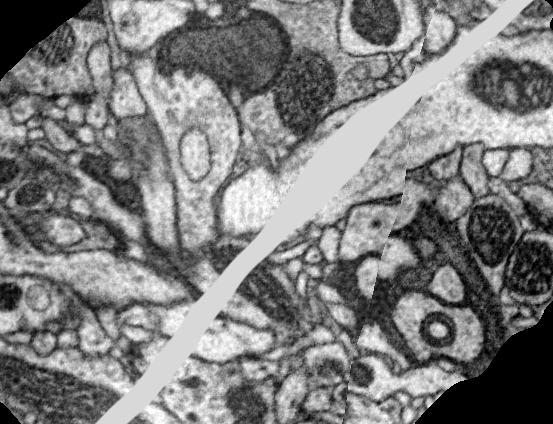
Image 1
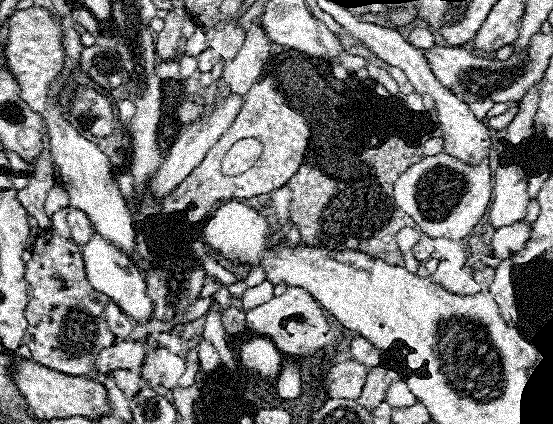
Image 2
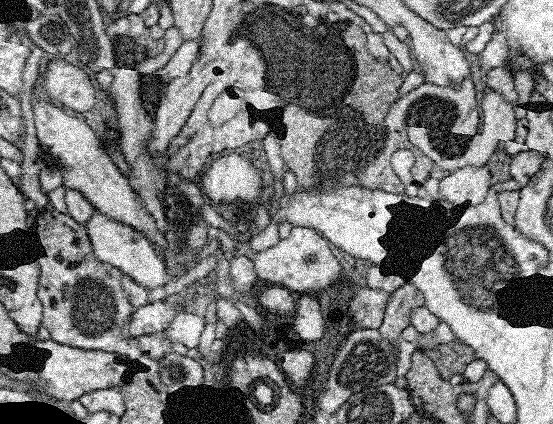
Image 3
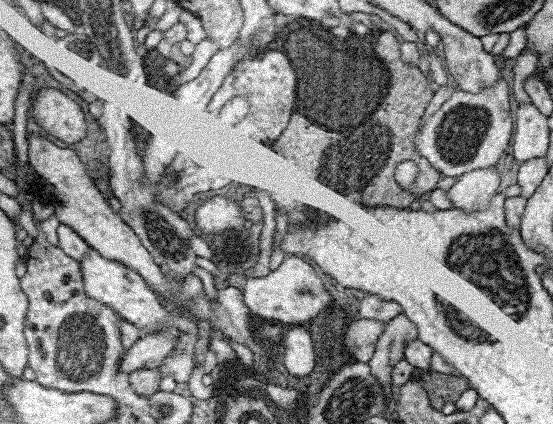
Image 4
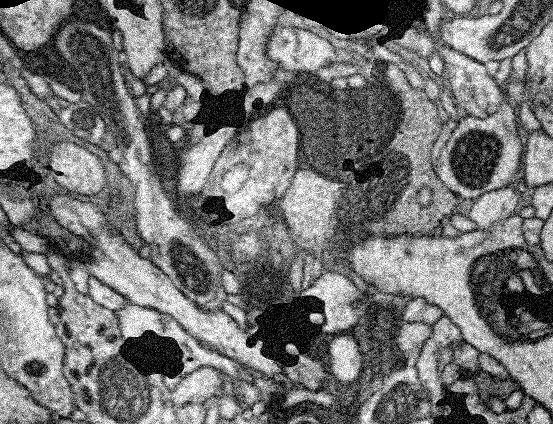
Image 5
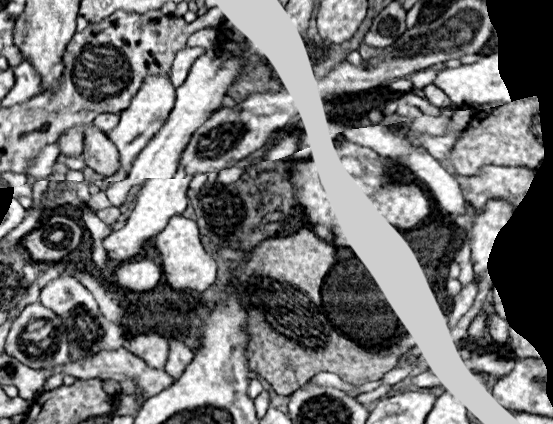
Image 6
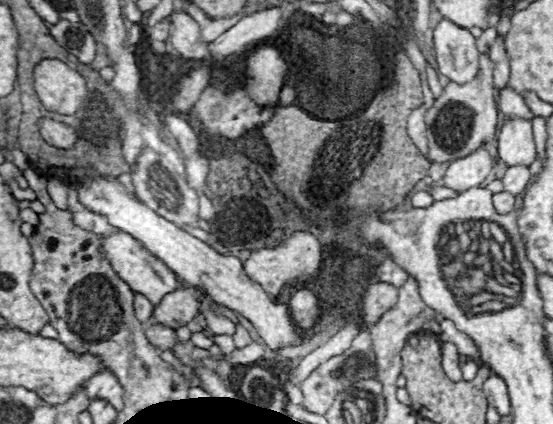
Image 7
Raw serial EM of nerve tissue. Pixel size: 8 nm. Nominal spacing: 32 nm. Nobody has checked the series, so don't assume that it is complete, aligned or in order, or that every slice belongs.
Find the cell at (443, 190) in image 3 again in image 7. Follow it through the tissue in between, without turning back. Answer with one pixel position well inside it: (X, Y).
(470, 171)

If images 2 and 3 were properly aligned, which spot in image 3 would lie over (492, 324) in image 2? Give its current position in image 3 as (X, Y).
(500, 233)

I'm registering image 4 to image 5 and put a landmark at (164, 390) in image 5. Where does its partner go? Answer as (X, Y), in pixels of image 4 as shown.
(122, 352)

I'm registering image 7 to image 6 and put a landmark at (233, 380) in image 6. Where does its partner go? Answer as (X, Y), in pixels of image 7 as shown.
(412, 220)

